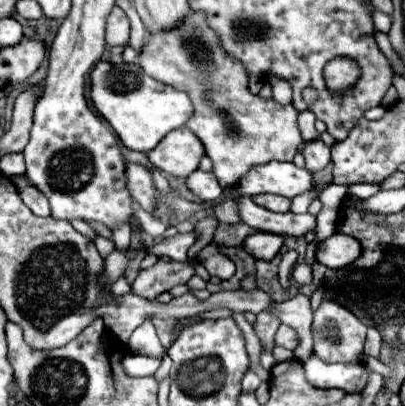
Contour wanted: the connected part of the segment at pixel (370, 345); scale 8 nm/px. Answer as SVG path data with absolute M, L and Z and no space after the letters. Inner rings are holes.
M370 327L367 331L364 353L378 358L380 355L382 337L376 327Z

